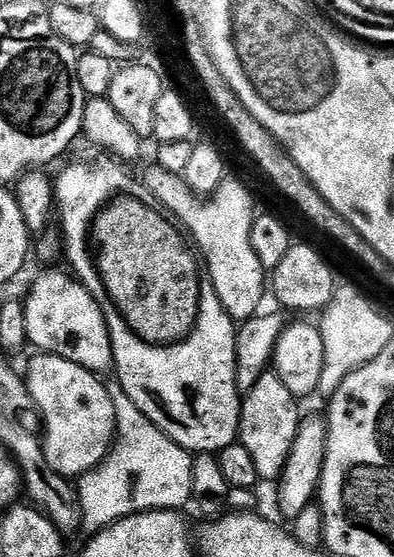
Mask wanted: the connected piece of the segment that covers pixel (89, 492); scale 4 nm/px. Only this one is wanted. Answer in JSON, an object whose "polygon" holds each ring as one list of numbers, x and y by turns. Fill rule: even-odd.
{"polygon":[[120,385,109,387,111,401,117,410,117,438,104,463,94,471,76,480,77,503,81,507,81,521,84,530,89,533,102,531,112,523,118,523,138,511,164,511,166,509,185,509,193,498,193,455,183,450,167,433,163,433,143,412,123,393]]}

